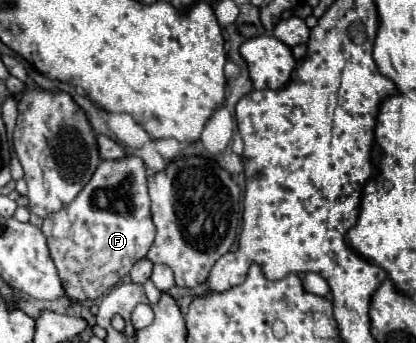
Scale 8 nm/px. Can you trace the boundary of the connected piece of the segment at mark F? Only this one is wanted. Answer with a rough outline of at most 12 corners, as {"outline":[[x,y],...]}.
{"outline":[[102,160],[42,232],[66,296],[96,300],[156,236],[144,162]]}

